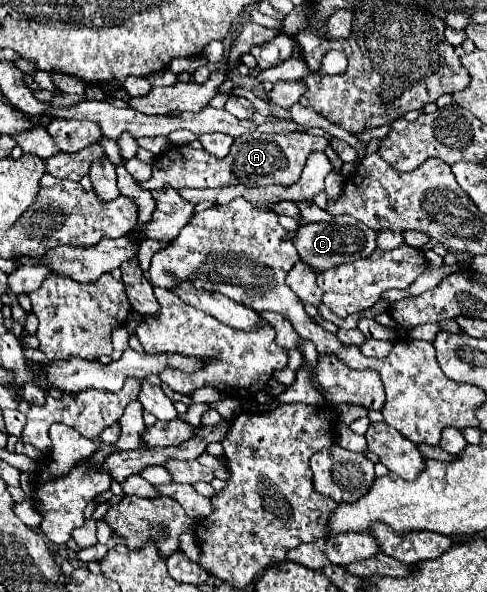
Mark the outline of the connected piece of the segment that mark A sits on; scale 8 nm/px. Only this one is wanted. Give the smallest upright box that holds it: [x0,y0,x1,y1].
[141,133,329,189]

